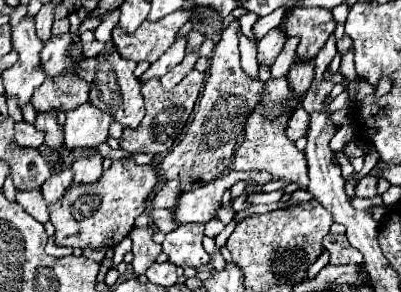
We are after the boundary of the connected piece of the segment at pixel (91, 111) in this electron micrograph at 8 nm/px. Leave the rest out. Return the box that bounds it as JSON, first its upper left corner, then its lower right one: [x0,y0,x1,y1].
[65,102,111,148]

